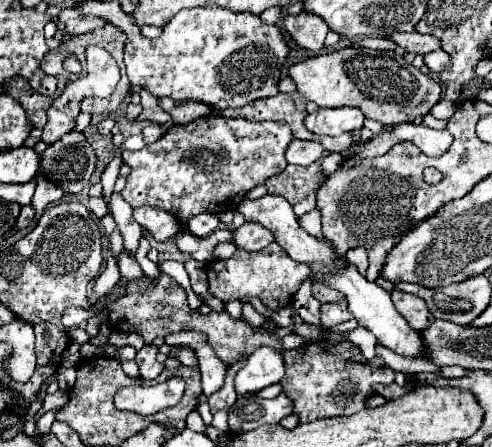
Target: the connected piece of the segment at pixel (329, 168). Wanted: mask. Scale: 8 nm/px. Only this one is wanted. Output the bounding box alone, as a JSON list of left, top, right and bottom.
[321,153,343,183]

